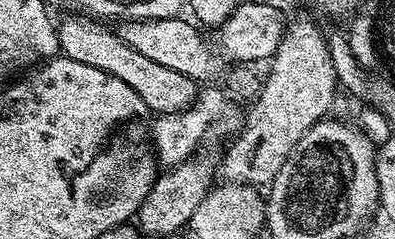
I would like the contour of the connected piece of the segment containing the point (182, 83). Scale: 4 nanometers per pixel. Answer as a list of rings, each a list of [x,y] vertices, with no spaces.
[[[74,18],[59,21],[57,28],[58,49],[65,57],[80,64],[88,64],[88,68],[100,68],[100,72],[108,72],[124,80],[124,84],[128,84],[128,88],[132,88],[132,92],[136,92],[136,96],[144,100],[147,111],[155,115],[179,114],[198,99],[200,86],[193,78],[184,76],[184,72],[172,72],[172,68],[164,68],[164,64],[148,60],[148,56],[136,52],[136,48],[128,48],[128,44],[124,44],[124,40],[116,32],[105,34],[104,31],[97,30],[86,22],[77,22]]]

